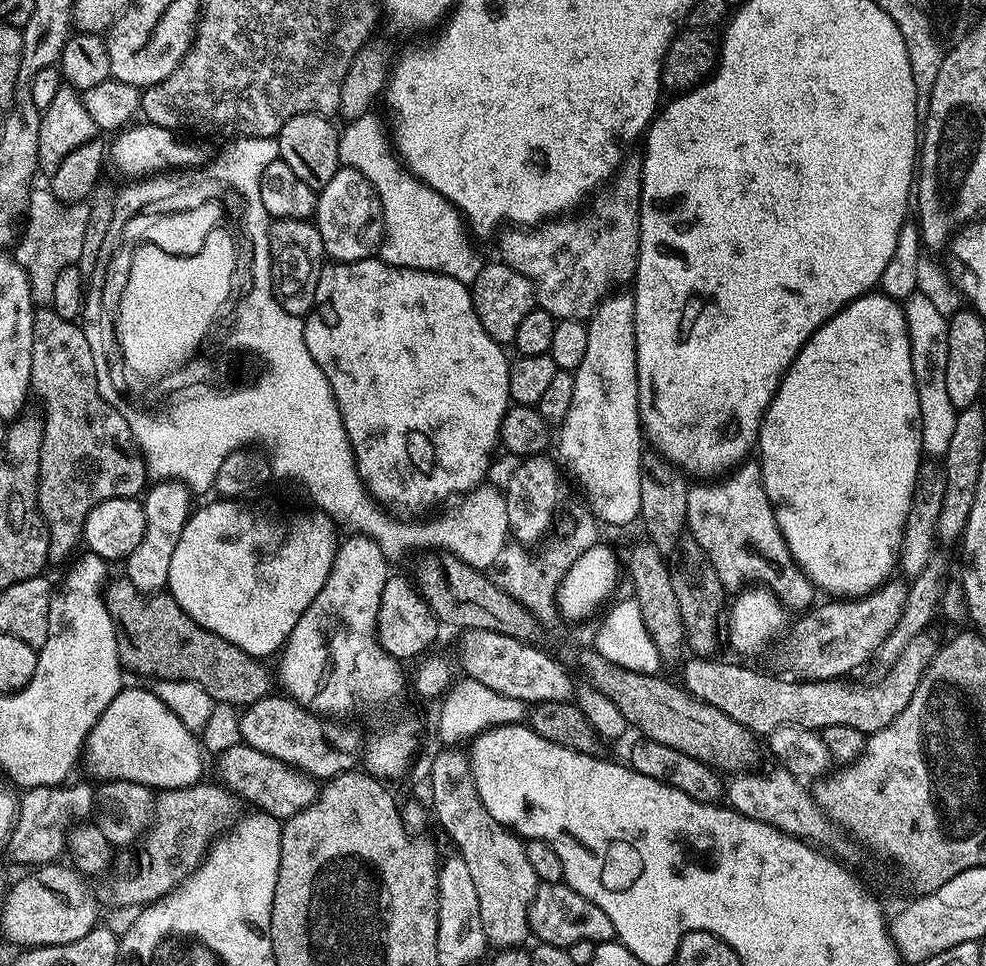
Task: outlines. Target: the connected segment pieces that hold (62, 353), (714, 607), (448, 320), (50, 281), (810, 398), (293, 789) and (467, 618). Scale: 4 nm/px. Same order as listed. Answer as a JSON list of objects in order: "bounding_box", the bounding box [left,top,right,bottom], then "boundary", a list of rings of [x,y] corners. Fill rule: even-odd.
[{"bounding_box":[31,310,150,561],"boundary":[[[51,310],[37,311],[35,317],[31,389],[35,395],[36,392],[40,395],[40,400],[44,403],[38,502],[50,534],[49,561],[67,561],[77,551],[76,544],[78,548],[81,543],[84,523],[90,510],[110,498],[139,497],[145,491],[150,477],[148,466],[144,463],[144,454],[136,443],[137,433],[128,425],[131,424],[129,417],[118,414],[118,410],[106,402],[102,377],[90,350],[89,333],[76,320],[67,320]]]},{"bounding_box":[671,532,726,658],"boundary":[[[681,532],[676,548],[679,554],[676,564],[674,562],[671,565],[671,590],[678,598],[679,618],[684,628],[685,643],[687,649],[693,651],[693,655],[706,658],[715,653],[713,651],[718,644],[718,622],[720,620],[721,623],[722,620],[726,589],[692,532]]]},{"bounding_box":[304,258,510,512],"boundary":[[[379,258],[356,260],[352,264],[329,263],[320,269],[312,310],[304,320],[304,341],[306,350],[310,350],[310,358],[318,362],[318,370],[322,370],[326,382],[330,382],[334,402],[342,416],[342,426],[352,447],[352,456],[356,459],[356,473],[364,483],[368,495],[378,505],[389,504],[392,508],[420,512],[431,504],[440,504],[443,500],[458,495],[459,492],[468,494],[485,483],[484,475],[492,464],[492,451],[498,448],[500,427],[510,407],[510,356],[504,353],[507,351],[498,342],[494,342],[494,338],[490,338],[490,334],[486,334],[474,310],[469,285],[443,276],[440,272],[390,266]]]},{"bounding_box":[12,201,90,308],"boundary":[[[77,201],[71,203],[68,212],[73,217],[73,224],[32,224],[24,242],[12,250],[19,265],[26,270],[28,281],[31,282],[33,303],[40,308],[51,305],[53,300],[54,282],[63,269],[77,265],[82,241],[90,218],[89,203]]]},{"bounding_box":[758,294,922,598],"boundary":[[[865,294],[850,302],[837,316],[830,318],[804,343],[800,353],[794,358],[791,368],[785,372],[764,420],[760,424],[758,441],[758,463],[762,470],[764,489],[770,498],[776,521],[782,530],[782,538],[790,546],[790,554],[798,566],[806,573],[821,593],[832,592],[836,598],[859,598],[876,591],[898,564],[898,553],[902,534],[906,526],[906,514],[910,512],[910,502],[914,494],[916,477],[922,471],[922,410],[918,410],[918,392],[914,382],[914,366],[910,362],[910,338],[904,317],[904,309],[895,300],[883,294]]]},{"bounding_box":[219,742,318,818],"boundary":[[[243,742],[236,744],[228,752],[223,753],[223,756],[219,760],[221,760],[221,778],[219,777],[219,779],[222,781],[223,787],[227,788],[233,796],[239,798],[241,801],[246,800],[248,803],[261,808],[259,811],[265,817],[287,818],[296,816],[317,800],[318,784],[313,777],[308,776],[301,768],[290,766],[270,754],[262,754],[262,750],[254,750],[248,744]]]},{"bounding_box":[414,550,546,644],"boundary":[[[428,550],[417,556],[420,557],[416,560],[414,587],[441,625],[449,624],[452,628],[460,628],[459,630],[475,630],[478,628],[490,630],[498,634],[506,634],[510,638],[518,638],[518,642],[523,644],[536,644],[543,638],[544,632],[546,632],[545,625],[540,623],[539,618],[533,612],[526,610],[526,606],[522,606],[517,600],[510,598],[510,594],[503,592],[492,581],[491,575],[462,562],[447,550]]]}]

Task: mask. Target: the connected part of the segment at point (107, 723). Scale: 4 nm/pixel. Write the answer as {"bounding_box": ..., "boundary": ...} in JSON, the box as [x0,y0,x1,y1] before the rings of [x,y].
{"bounding_box":[86,687,204,786],"boundary":[[[125,687],[106,706],[102,718],[88,735],[86,764],[101,781],[129,780],[157,786],[187,786],[201,779],[204,760],[200,757],[202,744],[197,733],[186,730],[182,722],[147,687]]]}

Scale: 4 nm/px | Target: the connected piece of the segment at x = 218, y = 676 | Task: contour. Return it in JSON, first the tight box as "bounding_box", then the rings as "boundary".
{"bounding_box":[102,578,274,706],"boundary":[[[120,578],[120,580],[109,579],[107,581],[106,587],[103,589],[102,597],[103,597],[103,604],[106,610],[108,611],[108,613],[110,614],[110,618],[112,619],[114,623],[116,623],[116,630],[118,633],[118,650],[120,651],[120,663],[121,665],[123,665],[125,669],[127,669],[127,671],[129,668],[130,671],[137,672],[138,675],[144,676],[143,678],[151,678],[154,680],[185,680],[186,682],[198,682],[198,686],[202,686],[202,690],[206,690],[206,694],[210,694],[210,698],[216,704],[228,704],[231,706],[247,706],[247,705],[253,704],[254,702],[258,702],[259,700],[263,700],[265,696],[269,695],[269,693],[273,691],[272,678],[274,682],[274,676],[273,676],[273,673],[272,673],[272,676],[270,673],[268,673],[268,668],[266,665],[264,665],[267,663],[265,663],[263,659],[251,656],[250,654],[246,654],[246,650],[240,650],[238,646],[234,646],[234,642],[226,642],[226,638],[218,638],[218,634],[214,634],[210,630],[206,630],[202,626],[198,626],[198,622],[194,622],[194,618],[190,618],[190,614],[186,614],[186,610],[182,610],[182,606],[178,606],[178,602],[167,591],[161,590],[159,592],[140,592],[137,590],[136,587],[133,586],[132,583],[130,583],[127,580],[127,578]]]}

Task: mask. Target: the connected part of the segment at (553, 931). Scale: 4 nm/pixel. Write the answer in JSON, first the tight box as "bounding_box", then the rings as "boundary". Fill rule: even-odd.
{"bounding_box":[528,883,616,948],"boundary":[[[537,883],[536,893],[528,908],[528,927],[533,937],[541,944],[553,944],[559,948],[569,948],[572,943],[588,939],[595,945],[608,940],[616,940],[614,922],[606,918],[600,907],[594,906],[590,898],[578,894],[567,884]]]}

